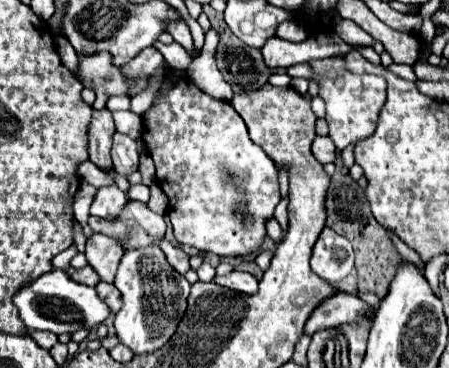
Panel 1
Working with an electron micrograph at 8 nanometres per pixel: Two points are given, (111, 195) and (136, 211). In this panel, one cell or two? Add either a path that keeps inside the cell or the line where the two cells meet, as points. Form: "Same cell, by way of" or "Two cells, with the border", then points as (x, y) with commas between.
Two cells, with the border (90, 216), (102, 217), (102, 220), (117, 220), (117, 217), (121, 214), (122, 208), (125, 206), (125, 203), (128, 200)

